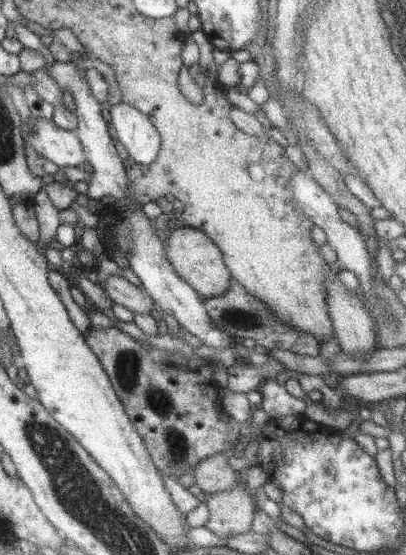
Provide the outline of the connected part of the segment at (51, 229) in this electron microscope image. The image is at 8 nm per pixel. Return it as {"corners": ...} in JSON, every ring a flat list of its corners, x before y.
{"corners":[[45,188,34,197,36,216,40,225,40,239,38,244,45,248,55,244,58,227,62,224,59,210,53,205]]}

